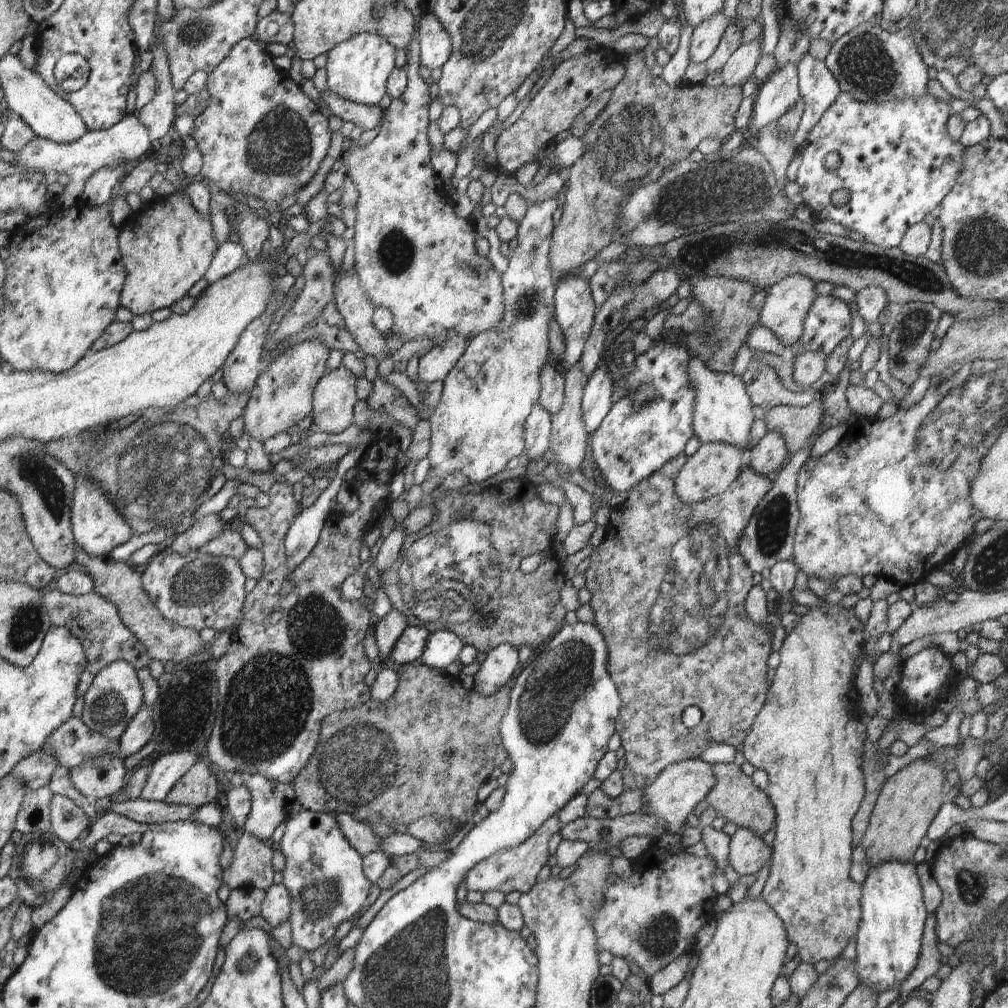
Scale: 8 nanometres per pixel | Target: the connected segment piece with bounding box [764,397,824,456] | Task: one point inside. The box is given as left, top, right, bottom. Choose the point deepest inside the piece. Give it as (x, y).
(796, 424)

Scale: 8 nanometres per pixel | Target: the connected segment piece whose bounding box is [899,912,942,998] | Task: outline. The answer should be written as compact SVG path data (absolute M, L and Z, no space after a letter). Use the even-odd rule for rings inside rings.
M930 912L925 920L918 964L912 970L912 974L900 984L899 994L902 998L908 996L913 990L920 989L920 986L930 976L934 976L940 970L942 954L938 950L938 943L938 936L936 936L936 914L935 912Z

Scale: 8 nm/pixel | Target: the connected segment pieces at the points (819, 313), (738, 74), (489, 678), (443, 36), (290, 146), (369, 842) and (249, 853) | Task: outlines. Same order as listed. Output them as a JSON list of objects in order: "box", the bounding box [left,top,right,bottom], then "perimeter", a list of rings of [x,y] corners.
[{"box":[800,295,852,357],"perimeter":[[[817,295],[804,319],[804,332],[800,339],[800,352],[822,352],[829,357],[831,352],[846,338],[850,336],[852,315],[846,302],[834,296]]]},{"box":[720,39,762,87],"perimeter":[[[760,39],[740,44],[720,70],[723,85],[726,87],[742,86],[744,80],[753,76],[760,56],[762,56]]]},{"box":[473,643,521,696],"perimeter":[[[506,643],[487,653],[479,671],[473,676],[473,689],[484,696],[490,696],[500,690],[508,679],[514,676],[516,668],[521,666],[518,651],[519,648]]]},{"box":[418,8,452,68],"perimeter":[[[422,8],[422,18],[418,26],[418,40],[420,40],[420,62],[426,68],[440,68],[452,52],[450,34],[444,30],[440,20]]]},{"box":[192,37,332,205],"perimeter":[[[250,37],[237,42],[232,47],[232,50],[230,50],[228,56],[211,73],[208,73],[206,90],[210,94],[210,99],[208,100],[206,109],[199,116],[193,118],[194,132],[192,132],[192,136],[196,140],[197,148],[200,150],[203,158],[200,177],[205,181],[212,180],[218,187],[218,190],[222,190],[224,194],[248,194],[248,196],[255,196],[258,200],[266,202],[266,204],[274,204],[274,202],[279,203],[279,205],[291,204],[296,192],[314,178],[314,174],[318,172],[322,160],[328,154],[330,140],[332,140],[332,131],[328,127],[329,119],[324,117],[322,112],[320,112],[320,107],[308,95],[302,92],[300,85],[296,84],[285,71],[278,70],[274,66],[272,56]]]},{"box":[333,813,382,858],"perimeter":[[[335,813],[333,814],[338,822],[338,828],[341,829],[342,834],[350,843],[350,846],[364,858],[370,852],[382,852],[378,848],[380,838],[368,824],[354,820],[351,814],[348,813]]]},{"box":[221,833,273,891],"perimeter":[[[243,833],[234,846],[233,858],[230,868],[223,870],[221,876],[228,888],[244,886],[267,891],[273,885],[273,850],[262,840]]]}]

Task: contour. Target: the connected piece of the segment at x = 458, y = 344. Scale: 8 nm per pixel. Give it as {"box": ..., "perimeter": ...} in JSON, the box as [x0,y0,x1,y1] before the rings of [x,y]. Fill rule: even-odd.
{"box":[417,334,467,385],"perimeter":[[[456,334],[429,350],[428,354],[421,356],[417,372],[418,380],[426,385],[438,381],[442,383],[448,372],[456,366],[456,362],[464,354],[467,342],[464,336]]]}

